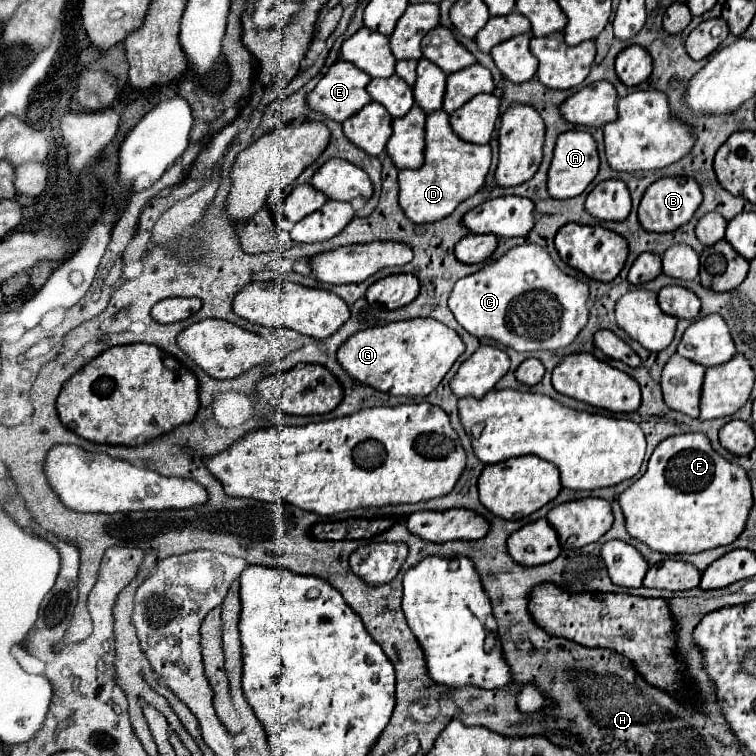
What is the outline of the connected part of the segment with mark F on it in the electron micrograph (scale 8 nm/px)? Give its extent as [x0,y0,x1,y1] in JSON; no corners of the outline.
[619,433,753,555]

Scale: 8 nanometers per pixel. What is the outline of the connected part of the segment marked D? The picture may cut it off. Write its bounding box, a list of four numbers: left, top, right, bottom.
[399,109,491,223]

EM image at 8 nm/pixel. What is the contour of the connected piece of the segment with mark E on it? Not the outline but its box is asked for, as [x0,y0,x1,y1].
[309,59,371,123]

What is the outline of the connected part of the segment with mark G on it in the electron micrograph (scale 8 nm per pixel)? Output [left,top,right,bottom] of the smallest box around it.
[337,317,465,397]

